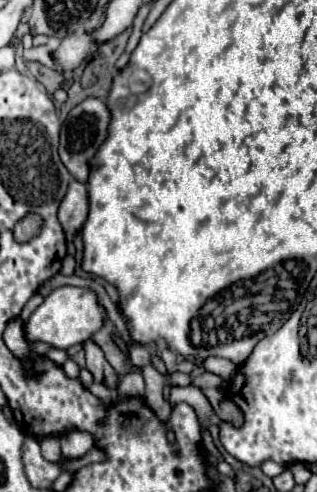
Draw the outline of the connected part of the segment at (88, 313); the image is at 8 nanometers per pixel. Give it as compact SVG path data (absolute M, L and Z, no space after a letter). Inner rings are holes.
M58 287L46 299L40 307L30 315L30 319L24 323L24 339L28 343L46 343L54 349L68 349L76 343L84 343L92 333L96 333L102 327L104 309L98 305L96 293L90 289L80 287Z

